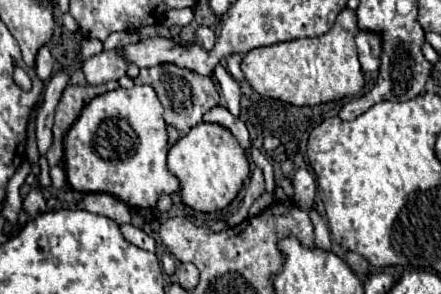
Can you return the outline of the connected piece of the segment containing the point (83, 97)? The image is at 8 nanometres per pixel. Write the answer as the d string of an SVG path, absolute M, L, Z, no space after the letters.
M115 80L105 82L101 86L67 86L63 90L63 96L55 108L55 126L53 126L53 144L47 152L49 166L57 166L63 160L63 136L71 128L71 124L77 120L81 110L99 94L111 92L119 88Z

